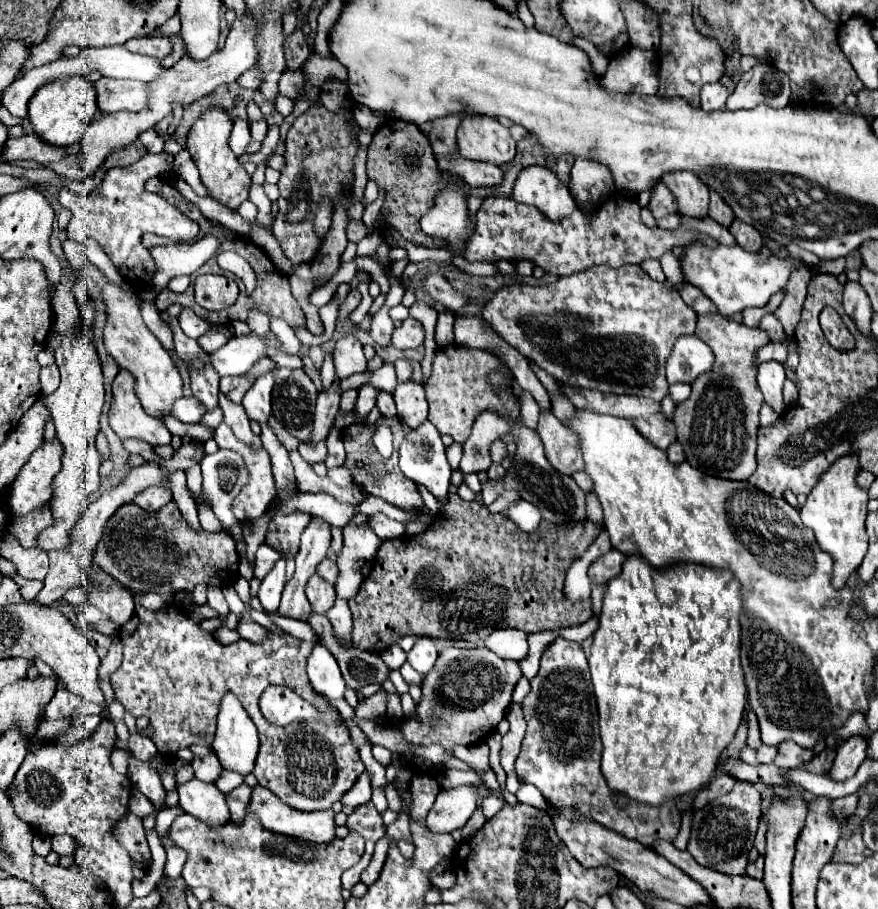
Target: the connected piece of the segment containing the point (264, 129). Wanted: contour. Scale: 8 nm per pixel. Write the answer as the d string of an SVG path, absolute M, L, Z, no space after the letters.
M248 121L248 125L250 125L252 141L262 143L264 137L266 137L266 133L268 133L268 125L266 125L266 121Z

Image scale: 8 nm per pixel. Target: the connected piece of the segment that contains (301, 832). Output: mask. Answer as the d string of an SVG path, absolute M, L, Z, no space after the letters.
M256 785L252 795L250 795L250 803L248 803L248 809L256 815L256 819L260 819L262 827L266 831L276 831L280 835L292 835L292 837L298 837L298 839L308 839L308 841L314 841L314 843L326 843L326 841L332 841L334 839L334 811L328 809L328 811L310 811L310 813L302 813L302 811L296 811L292 807L288 807L286 803L282 803L274 793L266 791L264 787Z

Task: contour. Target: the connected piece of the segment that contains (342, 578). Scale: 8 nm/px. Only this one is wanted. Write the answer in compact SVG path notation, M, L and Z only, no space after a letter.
M368 523L346 525L342 529L342 535L344 543L336 559L340 573L334 587L336 587L336 597L352 599L362 583L362 569L374 561L382 541L370 529Z

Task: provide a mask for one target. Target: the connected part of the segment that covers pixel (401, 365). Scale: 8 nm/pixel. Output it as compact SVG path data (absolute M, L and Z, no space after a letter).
M398 359L398 361L394 363L394 367L396 367L398 383L404 383L404 381L408 381L408 379L412 377L412 365L410 365L406 359Z

